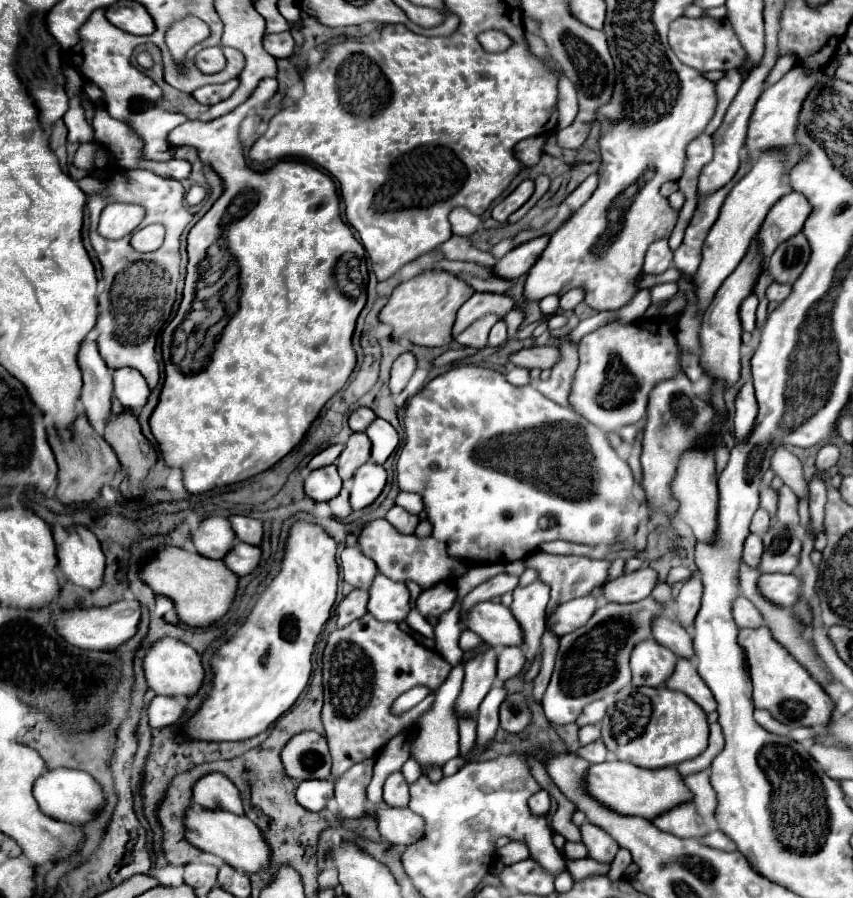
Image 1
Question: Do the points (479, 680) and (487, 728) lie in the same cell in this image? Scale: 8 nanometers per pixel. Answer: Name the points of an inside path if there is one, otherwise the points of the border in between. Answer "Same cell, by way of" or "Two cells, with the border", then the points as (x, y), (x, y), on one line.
Two cells, with the border (475, 719), (480, 704), (484, 701), (486, 694), (488, 694), (488, 692), (496, 684)

